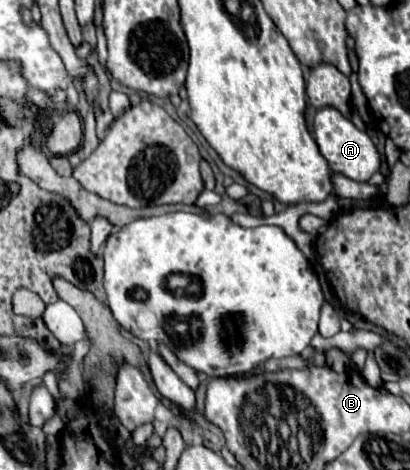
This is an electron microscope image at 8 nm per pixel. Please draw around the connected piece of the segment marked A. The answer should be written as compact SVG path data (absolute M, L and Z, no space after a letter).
M332 106L316 110L312 134L320 148L320 154L328 160L328 164L334 172L344 174L356 182L366 182L374 172L380 170L380 154L378 154L376 146L372 144L370 136L366 132L358 130L346 116L340 114L340 110L336 110Z

